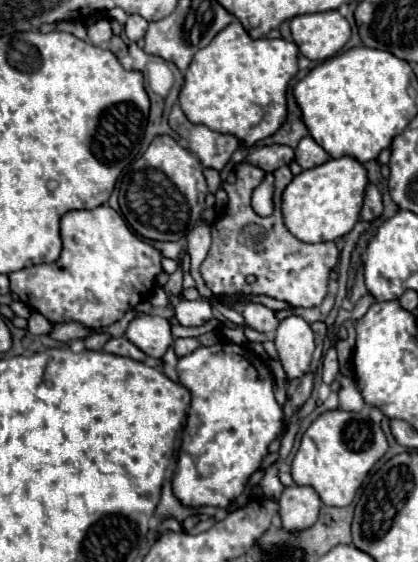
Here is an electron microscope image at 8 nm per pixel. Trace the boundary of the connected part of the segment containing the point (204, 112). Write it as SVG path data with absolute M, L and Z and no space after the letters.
M232 21L222 29L210 45L200 49L186 75L184 87L180 91L180 109L194 125L206 125L218 133L236 135L246 143L246 147L256 145L258 141L274 135L282 121L286 119L286 87L290 79L298 73L298 47L292 41L284 39L250 39L238 21Z

